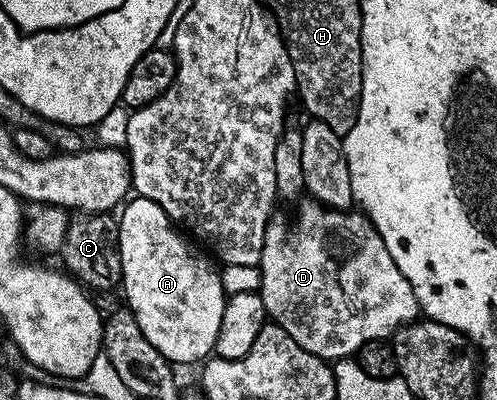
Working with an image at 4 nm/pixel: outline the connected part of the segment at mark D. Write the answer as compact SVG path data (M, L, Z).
M314 201L300 202L298 207L295 232L288 237L287 243L268 241L261 253L258 269L263 276L258 294L270 322L285 329L301 349L328 361L347 361L366 343L375 339L390 340L399 328L420 318L419 302L409 281L401 269L397 269L393 257L389 257L389 249L385 249L381 233L377 233L362 211L332 209Z

